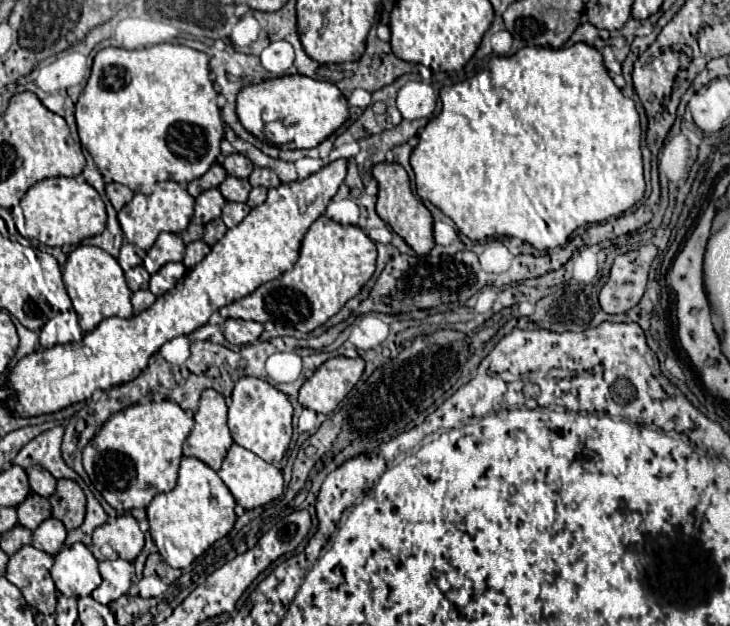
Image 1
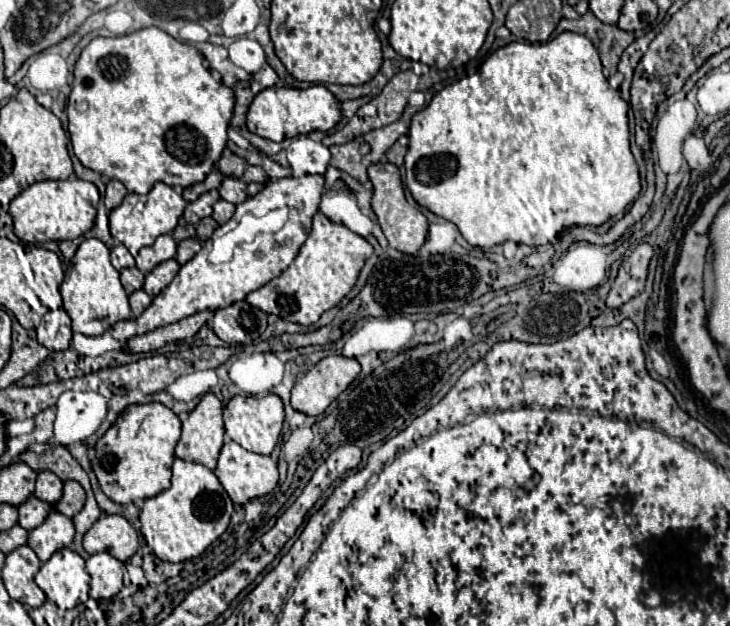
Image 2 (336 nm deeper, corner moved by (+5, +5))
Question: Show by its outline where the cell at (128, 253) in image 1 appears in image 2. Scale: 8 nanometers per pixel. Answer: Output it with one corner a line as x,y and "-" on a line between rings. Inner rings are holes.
119,244
111,249
110,258
112,265
118,270
136,265
134,257
130,254
127,248

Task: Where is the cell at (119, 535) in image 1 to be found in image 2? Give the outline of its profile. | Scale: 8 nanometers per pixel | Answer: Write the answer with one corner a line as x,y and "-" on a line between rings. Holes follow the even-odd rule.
102,513
84,535
84,549
88,553
106,551
118,561
128,561
138,549
138,533
122,515

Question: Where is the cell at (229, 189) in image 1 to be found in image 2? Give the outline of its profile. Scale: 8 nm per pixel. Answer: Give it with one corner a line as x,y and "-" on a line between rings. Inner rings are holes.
224,177
218,191
220,191
222,199
226,199
228,203
234,203
234,205
246,201
246,197
248,197
246,195
246,183
242,179
236,179
236,177

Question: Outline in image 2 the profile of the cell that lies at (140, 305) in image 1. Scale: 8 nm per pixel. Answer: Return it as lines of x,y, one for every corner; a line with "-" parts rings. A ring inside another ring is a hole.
134,291
132,295
130,295
130,307
132,307
132,313
134,313
134,317
138,317
148,305
150,305
150,301
152,301
152,297
146,293
146,291

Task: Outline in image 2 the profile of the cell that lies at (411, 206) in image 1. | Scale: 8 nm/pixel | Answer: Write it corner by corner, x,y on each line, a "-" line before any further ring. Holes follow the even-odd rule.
372,163
368,167
370,181
374,185
374,195
372,195
372,209
378,217
378,223
390,243
390,247
402,251
402,253
418,253
418,249
424,245
426,235
428,235
428,219
420,213
420,209
412,207
406,197
404,197
404,187
400,179
400,171
392,163

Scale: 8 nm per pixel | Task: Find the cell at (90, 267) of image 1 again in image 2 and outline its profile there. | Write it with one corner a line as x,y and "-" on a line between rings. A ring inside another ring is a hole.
94,237
80,243
76,255
70,259
64,281
60,285
64,309
72,319
72,331
82,335
102,335
116,321
130,317
128,295
120,283
120,273
110,263
110,249

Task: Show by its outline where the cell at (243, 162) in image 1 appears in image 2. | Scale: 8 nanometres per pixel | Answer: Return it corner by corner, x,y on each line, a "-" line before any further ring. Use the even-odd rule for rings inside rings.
226,149
218,161
218,169
226,177
242,177
242,173
246,169
246,161

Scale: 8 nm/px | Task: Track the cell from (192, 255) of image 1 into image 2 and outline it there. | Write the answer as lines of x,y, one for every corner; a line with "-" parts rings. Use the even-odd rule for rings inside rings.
184,239
184,241
180,241
178,243
178,253
176,253
176,261
180,263
180,265
184,265
186,261
190,261
198,251
202,249
202,243
200,243
200,239

